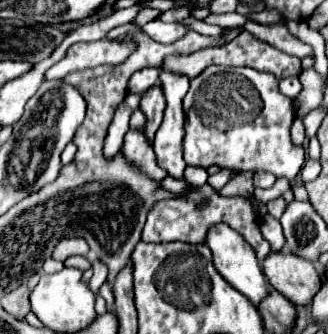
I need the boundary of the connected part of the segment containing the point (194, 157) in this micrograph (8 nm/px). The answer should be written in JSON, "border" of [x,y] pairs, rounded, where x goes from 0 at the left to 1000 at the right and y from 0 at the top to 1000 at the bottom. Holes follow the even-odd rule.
{"border":[[[628,201],[604,231],[579,237],[579,266],[561,290],[567,368],[561,368],[561,482],[585,500],[634,506],[640,494],[665,494],[677,506],[701,506],[720,518],[738,512],[817,512],[835,530],[872,530],[890,542],[927,482],[933,458],[921,440],[890,434],[884,422],[884,374],[896,362],[890,296],[848,272],[848,237],[829,219],[774,213],[762,201]],[[598,296],[634,296],[610,308],[665,314],[671,368],[707,368],[707,386],[671,392],[659,380],[622,374],[616,356],[646,356],[646,338],[622,350],[616,332],[598,326]]]}

